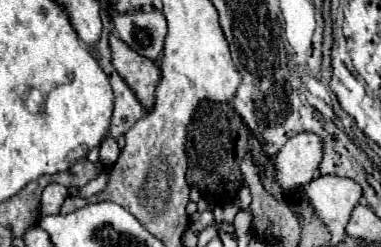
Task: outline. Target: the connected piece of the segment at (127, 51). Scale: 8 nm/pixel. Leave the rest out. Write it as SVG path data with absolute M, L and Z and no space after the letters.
M110 33L110 51L112 51L112 65L120 73L120 77L128 83L134 91L138 101L146 111L154 107L154 89L160 83L160 69L146 57L140 57L132 51L116 33Z

